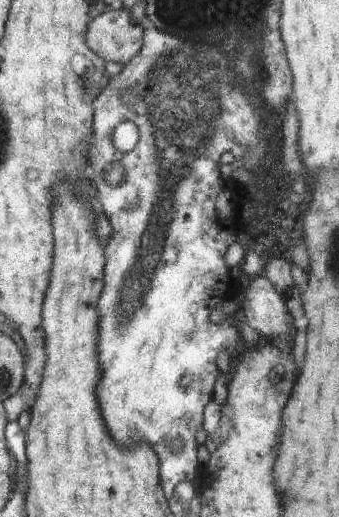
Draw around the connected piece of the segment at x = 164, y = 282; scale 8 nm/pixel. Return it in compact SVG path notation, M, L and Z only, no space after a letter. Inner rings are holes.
M156 29L156 30L145 30L145 31L144 31L144 32L143 32L143 43L142 43L142 46L143 46L143 47L142 47L142 48L141 48L141 51L140 51L140 52L139 52L139 53L138 53L138 54L136 54L136 56L134 56L134 58L133 58L133 59L132 59L132 60L130 60L130 62L129 62L129 63L126 63L126 64L125 64L125 65L124 65L124 66L123 66L123 69L122 69L122 70L121 70L121 71L120 71L120 72L119 72L119 73L118 73L118 74L116 74L116 75L114 75L114 76L112 76L112 77L110 77L110 79L109 79L109 81L108 81L108 84L107 84L107 85L106 85L106 86L105 86L105 87L104 87L104 88L103 88L103 91L102 91L102 92L101 92L101 93L100 93L100 94L99 94L99 95L98 95L98 96L97 96L97 97L96 97L96 98L95 98L95 99L94 99L94 100L93 100L93 128L94 128L94 130L93 130L93 131L92 131L92 132L91 132L91 140L90 140L90 141L89 141L89 150L88 150L88 152L89 152L89 166L88 166L88 167L87 167L87 170L86 170L86 171L87 171L87 174L88 174L88 177L90 177L90 178L91 178L91 182L92 182L92 183L94 183L94 186L95 186L95 192L96 192L96 193L95 193L95 195L96 195L96 196L97 196L97 199L98 199L98 200L99 200L99 203L100 203L100 204L101 204L101 210L102 210L102 211L103 211L103 212L104 212L104 213L105 213L105 215L106 215L106 216L107 216L107 217L108 217L108 220L109 220L109 223L110 223L110 226L111 226L111 227L112 227L112 232L111 232L111 235L110 235L110 236L109 236L109 240L108 240L108 241L106 241L106 242L105 242L105 243L104 243L104 246L103 246L103 252L104 252L104 254L105 254L105 263L104 263L104 268L103 268L103 280L104 280L104 282L103 282L103 284L104 284L104 286L103 286L103 288L104 288L104 290L102 290L102 292L101 292L101 294L102 294L102 296L100 296L100 300L98 300L98 308L100 308L100 314L98 314L98 316L100 316L100 326L98 326L98 332L100 332L100 342L98 342L98 348L96 348L96 350L98 350L98 360L100 360L100 372L102 372L102 380L100 380L100 382L98 382L98 404L100 404L100 412L102 412L102 416L104 416L104 424L106 424L106 430L108 430L108 432L110 432L110 436L114 436L114 442L116 442L116 444L120 444L120 446L126 446L126 444L131 444L131 443L146 443L146 444L147 444L147 445L150 445L150 446L151 446L151 447L152 447L152 450L153 450L153 451L154 451L154 452L155 452L155 453L156 453L156 454L157 454L157 457L158 457L158 458L159 458L159 475L160 475L160 476L161 476L161 485L162 485L162 488L163 488L163 491L164 491L164 492L165 492L165 497L166 497L166 498L167 498L167 500L169 500L169 499L170 499L170 498L172 498L172 495L173 495L173 492L174 492L174 487L175 487L175 486L176 486L176 485L177 485L177 484L178 484L178 483L179 483L179 482L182 482L182 481L184 481L184 480L187 480L187 481L191 481L191 482L194 482L194 475L195 475L195 474L196 474L196 468L198 468L198 463L199 463L199 462L198 462L198 458L197 458L197 457L196 457L196 453L197 453L197 449L196 449L196 448L197 448L197 445L198 445L198 444L197 444L197 443L196 443L196 436L195 436L195 434L196 434L196 429L197 429L197 428L198 428L198 427L200 427L200 425L202 425L202 424L203 424L203 412L204 412L204 409L205 409L205 406L206 406L206 405L207 405L207 404L208 404L208 403L209 403L209 400L210 400L210 399L212 399L212 398L213 398L213 390L214 390L214 382L216 382L216 377L217 377L217 376L218 376L218 375L219 375L219 374L220 374L220 371L219 371L219 369L218 369L218 366L217 366L217 365L216 365L216 358L217 358L217 356L218 356L218 353L219 353L219 352L222 352L222 350L228 350L228 353L229 353L229 355L230 355L230 358L231 358L231 356L232 356L232 353L233 353L233 352L235 352L235 346L236 346L236 342L237 342L237 340L238 340L238 332L237 332L237 330L236 330L236 328L235 328L235 326L236 326L236 325L238 325L238 323L237 323L237 322L236 322L236 321L235 321L235 320L234 320L234 318L233 318L233 315L234 315L234 314L232 314L232 316L229 316L229 317L228 317L228 319L227 319L227 320L225 320L225 321L223 321L223 322L222 322L222 324L220 324L220 325L216 325L216 324L214 324L214 323L212 323L212 322L210 322L210 321L209 321L209 315L210 315L210 313L211 313L211 312L212 312L212 310L214 310L214 308L216 308L216 306L218 306L218 304L220 304L220 303L221 303L221 302L223 302L223 301L224 301L224 299L225 299L225 297L224 297L224 293L225 293L225 292L226 292L226 288L227 288L227 284L228 284L228 283L229 283L229 282L228 282L228 280L230 280L230 278L229 278L229 277L230 277L230 274L229 274L229 273L230 273L230 269L228 269L228 268L227 268L227 267L226 267L226 262L224 262L224 254L225 254L225 252L226 252L226 250L227 250L227 248L228 248L228 247L229 247L229 246L228 246L228 244L232 244L232 242L234 242L234 234L232 234L232 230L233 230L233 228L232 228L232 226L230 226L230 224L229 224L229 222L228 222L228 216L230 216L230 222L232 222L232 220L234 220L234 210L232 210L232 208L234 208L234 202L232 202L232 200L234 200L234 198L232 198L232 192L230 192L230 200L228 200L228 188L226 188L226 178L228 178L228 176L230 176L230 172L232 172L232 168L230 168L230 166L232 166L232 164L236 164L236 169L237 169L237 166L238 166L238 165L239 165L239 163L240 163L240 162L241 162L241 163L242 163L242 162L246 162L246 166L247 166L247 167L248 167L248 168L254 168L254 167L255 167L255 166L259 166L259 164L260 164L260 160L262 160L262 159L263 159L263 158L266 158L266 154L265 154L265 153L264 153L264 150L266 150L266 147L268 147L268 146L266 146L266 144L267 144L267 142L266 142L266 138L264 138L264 134L258 134L258 132L260 132L260 128L262 128L262 122L264 122L264 120L263 120L263 119L262 119L262 117L261 117L261 116L260 116L260 106L262 106L262 105L261 105L261 104L260 104L260 102L256 102L256 101L255 101L255 99L253 99L253 97L252 97L252 96L251 96L251 94L250 94L250 93L247 93L247 92L246 92L246 90L244 90L244 94L242 94L242 90L240 90L240 88L238 88L238 84L236 84L236 74L234 74L234 72L232 72L232 68L230 68L230 66L226 66L226 54L222 54L222 56L220 56L220 50L216 50L216 48L214 48L214 50L212 50L212 48L198 48L198 50L196 50L196 48L194 48L194 52L192 52L192 48L190 48L190 46L188 46L188 42L184 42L184 40L178 40L178 38L174 38L174 36L172 36L172 34L170 34L170 33L165 33L165 32L162 32L162 31L159 31L159 30L158 30L158 29ZM125 88L131 88L131 89L132 89L132 90L133 90L133 91L134 91L134 94L135 94L135 95L136 95L136 100L135 100L135 101L134 101L134 104L131 104L131 105L125 105L125 104L124 104L124 101L123 101L123 100L122 100L122 99L121 99L121 90L122 90L122 89L125 89ZM124 121L130 121L130 122L133 122L133 123L134 123L134 124L135 124L135 125L136 125L136 126L137 126L137 127L138 127L138 130L139 130L139 141L138 141L138 144L136 144L136 146L135 146L135 147L134 147L134 148L133 148L133 149L132 149L132 150L131 150L131 151L130 151L130 152L129 152L129 153L121 153L121 152L120 152L120 151L119 151L119 150L118 150L118 149L115 149L115 146L114 146L114 145L113 145L113 142L112 142L112 141L111 141L111 134L112 134L112 131L113 131L113 130L114 130L114 128L116 128L116 125L119 125L119 124L120 124L120 123L121 123L121 122L124 122ZM242 149L245 149L245 150L248 150L248 151L247 151L247 153L246 153L246 154L245 154L245 155L241 155L241 151L242 151ZM224 156L226 156L226 158L228 158L228 162L224 162L224 160L222 160L222 158L224 158ZM111 162L112 162L112 163L113 163L113 162L121 162L121 163L122 163L122 166L123 166L123 167L124 167L124 172L125 172L125 179L124 179L124 180L123 180L123 181L122 181L122 182L121 182L121 183L120 183L120 184L119 184L119 185L116 185L116 186L114 186L114 185L112 185L112 186L110 186L110 185L109 185L109 184L108 184L108 181L105 181L105 180L104 180L104 172L105 172L105 165L108 165L108 166L110 166L110 164L111 164ZM224 164L230 164L230 166L228 166L228 172L222 172L222 168L220 168L220 174L218 174L218 166L224 166ZM184 376L190 376L190 378L192 378L192 382L190 382L190 385L189 385L189 386L188 386L188 387L182 387L182 386L180 386L180 380L182 380L182 378L184 378ZM175 441L179 441L179 442L180 442L180 443L181 443L181 445L180 445L180 446L179 446L179 449L175 449L175 448L174 448L174 447L173 447L173 445L174 445L174 444L175 444Z

